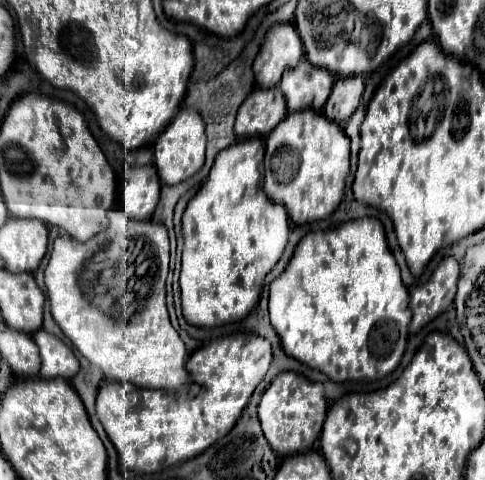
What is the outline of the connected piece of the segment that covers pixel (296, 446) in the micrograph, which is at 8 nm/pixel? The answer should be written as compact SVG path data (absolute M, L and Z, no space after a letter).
M283 371L281 375L277 375L277 379L273 379L273 383L267 387L259 403L259 419L265 439L269 447L273 447L273 451L277 451L277 455L281 457L309 451L313 441L321 433L325 415L327 415L327 401L323 395L323 385L309 383L305 377L293 371Z

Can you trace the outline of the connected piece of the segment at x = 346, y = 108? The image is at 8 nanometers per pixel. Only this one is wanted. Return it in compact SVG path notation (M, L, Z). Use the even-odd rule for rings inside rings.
M363 77L337 79L333 85L333 91L323 107L323 115L327 119L333 119L339 125L347 123L349 117L355 113L359 101L361 101L361 95L363 95Z

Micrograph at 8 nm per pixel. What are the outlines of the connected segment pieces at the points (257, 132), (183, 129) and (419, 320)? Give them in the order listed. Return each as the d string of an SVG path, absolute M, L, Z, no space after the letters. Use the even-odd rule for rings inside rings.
M279 87L255 89L239 107L235 131L239 137L265 137L285 115L287 105Z
M181 109L177 117L169 123L169 127L159 135L155 147L155 167L161 175L161 183L165 185L179 185L191 175L195 175L205 163L205 123L201 115L193 109Z
M445 257L425 285L411 287L409 307L413 311L413 319L409 323L409 331L413 335L453 305L457 293L457 279L459 263L453 257Z

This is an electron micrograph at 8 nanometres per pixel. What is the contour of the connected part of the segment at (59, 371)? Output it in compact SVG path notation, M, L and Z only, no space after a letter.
M39 329L33 333L33 339L41 351L41 371L43 379L61 377L71 381L79 371L79 361L75 353L55 335Z

